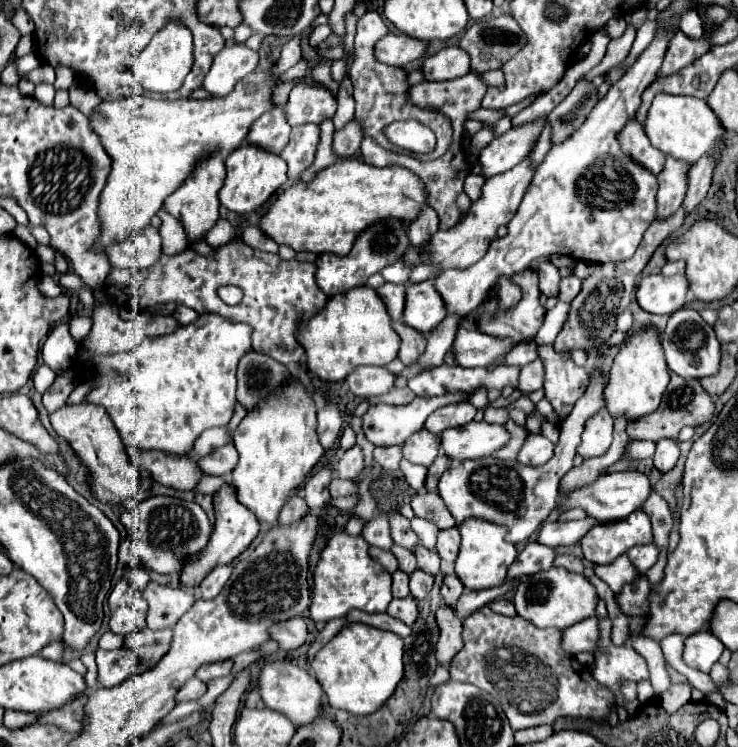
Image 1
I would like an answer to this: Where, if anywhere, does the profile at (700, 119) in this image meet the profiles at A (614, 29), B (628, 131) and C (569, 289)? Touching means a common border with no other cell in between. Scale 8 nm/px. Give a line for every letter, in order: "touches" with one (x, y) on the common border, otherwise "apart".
A: apart
B: touches (650, 141)
C: apart

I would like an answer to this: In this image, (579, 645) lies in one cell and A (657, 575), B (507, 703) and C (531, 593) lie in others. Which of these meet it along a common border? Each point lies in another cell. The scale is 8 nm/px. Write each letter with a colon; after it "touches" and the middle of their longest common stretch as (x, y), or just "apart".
A: apart
B: touches (564, 647)
C: touches (578, 622)

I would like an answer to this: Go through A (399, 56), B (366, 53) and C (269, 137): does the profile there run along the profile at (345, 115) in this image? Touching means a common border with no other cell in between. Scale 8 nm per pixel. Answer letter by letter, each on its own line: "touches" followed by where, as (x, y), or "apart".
A: apart
B: touches (352, 94)
C: apart

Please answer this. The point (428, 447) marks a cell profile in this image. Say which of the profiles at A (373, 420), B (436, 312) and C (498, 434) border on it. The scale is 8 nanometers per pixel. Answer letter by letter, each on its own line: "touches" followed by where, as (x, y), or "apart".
A: touches (412, 435)
B: apart
C: touches (440, 444)

